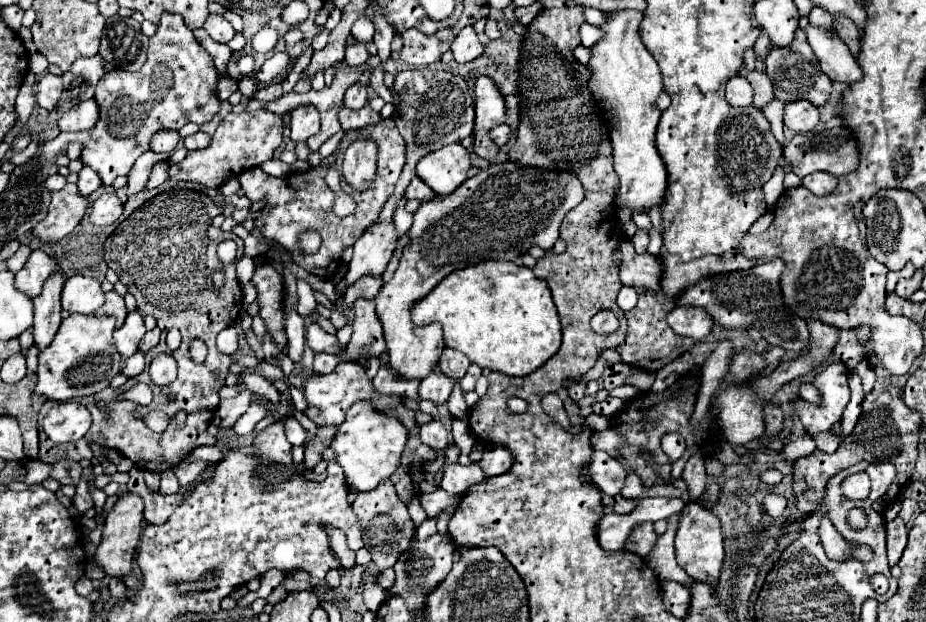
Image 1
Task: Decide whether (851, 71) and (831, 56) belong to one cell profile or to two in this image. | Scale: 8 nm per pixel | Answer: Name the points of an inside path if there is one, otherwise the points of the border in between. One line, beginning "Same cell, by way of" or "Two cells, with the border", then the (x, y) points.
Same cell, by way of (841, 62)

